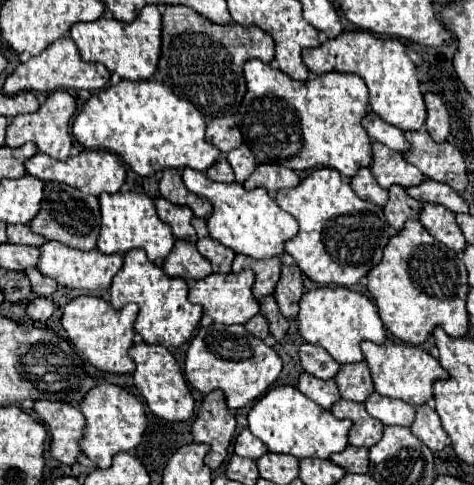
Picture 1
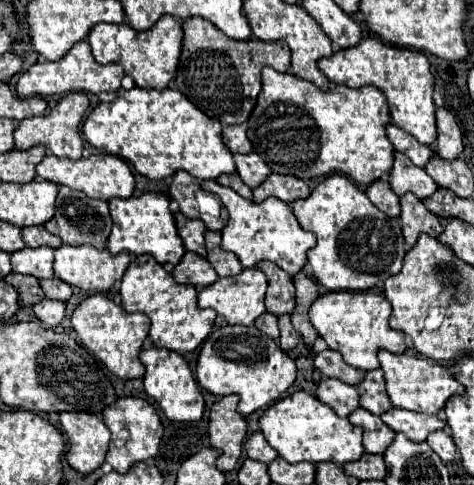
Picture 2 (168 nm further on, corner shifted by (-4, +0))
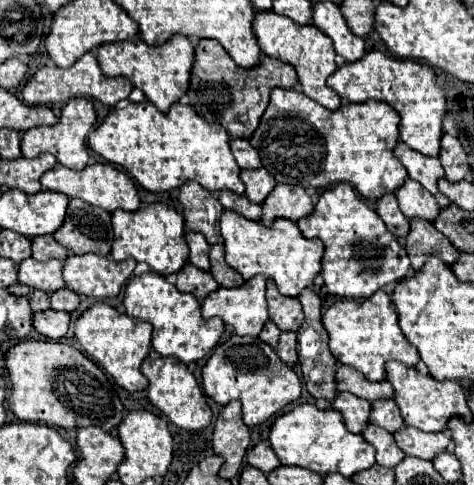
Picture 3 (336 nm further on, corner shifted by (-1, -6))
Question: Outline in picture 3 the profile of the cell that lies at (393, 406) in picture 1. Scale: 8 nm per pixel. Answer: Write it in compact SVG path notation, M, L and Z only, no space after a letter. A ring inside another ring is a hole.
M412 426L398 430L394 434L394 438L404 454L416 456L422 460L434 460L440 452L448 450L448 444L450 444L448 434L444 434L444 432L426 434L426 432L420 432L418 428L412 428Z

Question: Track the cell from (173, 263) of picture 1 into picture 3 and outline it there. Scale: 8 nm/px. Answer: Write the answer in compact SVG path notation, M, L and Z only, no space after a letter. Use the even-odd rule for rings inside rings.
M186 264L180 272L178 272L178 280L176 280L176 288L180 292L188 292L194 294L198 300L204 300L210 292L214 292L218 286L218 282L212 278L210 272L200 270L192 264Z

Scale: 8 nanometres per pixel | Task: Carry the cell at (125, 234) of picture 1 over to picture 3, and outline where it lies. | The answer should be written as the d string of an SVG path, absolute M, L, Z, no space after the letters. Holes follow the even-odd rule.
M156 204L152 210L140 210L140 212L116 210L112 214L112 228L114 228L114 242L110 254L118 262L132 256L138 262L146 262L154 272L162 276L174 274L180 268L184 268L184 264L188 264L184 218L166 204Z

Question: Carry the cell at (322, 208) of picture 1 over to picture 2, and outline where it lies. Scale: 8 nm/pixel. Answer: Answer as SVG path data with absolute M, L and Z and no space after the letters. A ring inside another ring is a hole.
M331 174L321 184L313 188L313 192L307 198L299 198L291 204L295 218L299 220L303 230L309 230L317 236L317 246L307 252L307 262L313 268L315 280L329 288L329 290L369 290L379 282L385 282L391 274L397 274L401 270L401 262L405 252L409 250L403 234L401 224L397 218L387 216L381 212L367 194L357 188L347 176L343 174Z

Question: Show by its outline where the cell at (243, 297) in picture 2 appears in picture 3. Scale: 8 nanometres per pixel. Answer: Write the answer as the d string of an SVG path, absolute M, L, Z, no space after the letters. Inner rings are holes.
M254 276L248 282L244 282L240 288L218 288L216 292L208 294L202 302L202 316L212 318L218 316L224 320L224 324L232 326L238 336L258 336L264 322L268 320L268 308L266 308L266 278Z

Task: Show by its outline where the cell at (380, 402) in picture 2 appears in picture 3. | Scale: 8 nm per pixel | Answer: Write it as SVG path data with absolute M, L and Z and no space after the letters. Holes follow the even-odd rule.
M376 400L372 402L372 412L370 412L370 422L388 430L388 432L398 432L404 428L404 420L400 416L400 410L396 408L394 400Z

